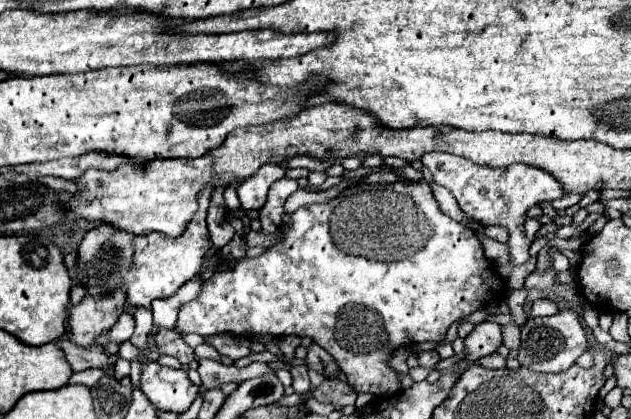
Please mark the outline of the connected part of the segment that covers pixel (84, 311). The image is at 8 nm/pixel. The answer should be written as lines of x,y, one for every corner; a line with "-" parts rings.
115,289
115,293
103,293
103,297
85,297
75,307
69,307
69,331
71,341
87,347
95,343
95,337
111,329
119,315
125,311
127,289

